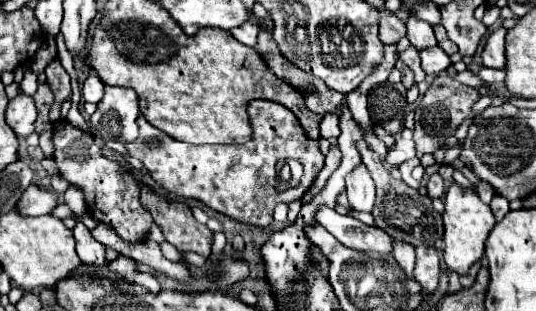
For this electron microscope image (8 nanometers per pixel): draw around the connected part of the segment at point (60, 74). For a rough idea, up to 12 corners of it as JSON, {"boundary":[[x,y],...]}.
{"boundary":[[55,59],[45,67],[47,83],[55,91],[49,121],[57,123],[61,103],[71,95],[69,73]]}

